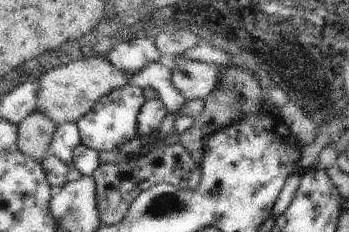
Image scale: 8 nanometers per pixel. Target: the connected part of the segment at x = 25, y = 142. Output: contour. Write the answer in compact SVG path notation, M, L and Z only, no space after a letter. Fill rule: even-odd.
M32 112L18 124L18 138L16 138L16 148L24 156L36 160L42 164L42 160L48 156L50 140L56 132L56 124L50 122L42 112Z

